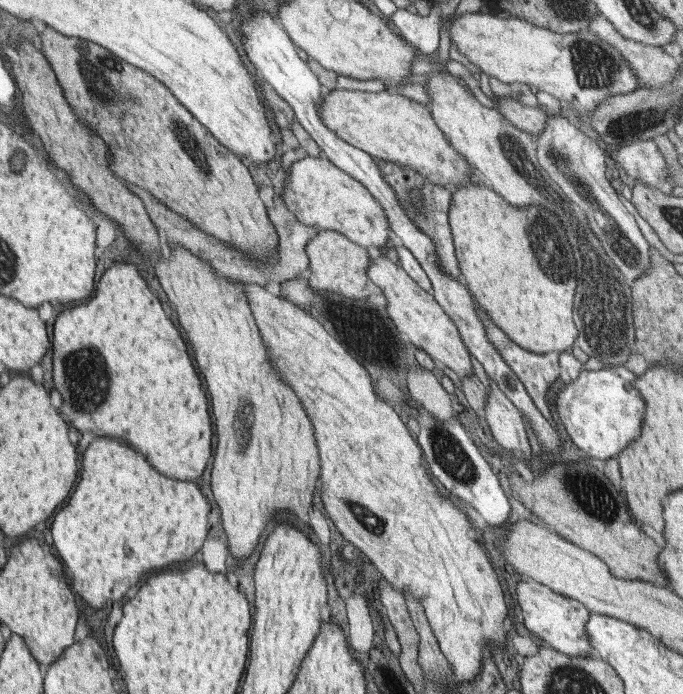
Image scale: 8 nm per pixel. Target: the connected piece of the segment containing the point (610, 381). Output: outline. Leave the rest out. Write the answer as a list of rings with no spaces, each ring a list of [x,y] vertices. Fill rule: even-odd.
[[[625,365],[611,369],[589,371],[582,369],[579,378],[565,384],[556,396],[556,408],[568,436],[593,460],[607,461],[642,434],[642,420],[646,403],[634,388],[634,376]]]

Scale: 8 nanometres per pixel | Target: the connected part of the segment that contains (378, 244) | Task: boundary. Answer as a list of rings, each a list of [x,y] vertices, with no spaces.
[[[308,155],[293,163],[284,178],[281,194],[286,207],[303,224],[320,230],[335,230],[366,249],[377,251],[388,242],[389,216],[384,216],[380,202],[374,202],[361,181],[348,176],[346,171],[342,172],[330,159]]]

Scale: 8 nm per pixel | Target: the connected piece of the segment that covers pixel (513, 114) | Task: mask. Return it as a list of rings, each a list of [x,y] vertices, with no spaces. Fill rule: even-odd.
[[[498,96],[493,98],[492,102],[516,128],[533,136],[537,136],[544,130],[544,124],[549,118],[542,108],[516,102],[510,96]]]

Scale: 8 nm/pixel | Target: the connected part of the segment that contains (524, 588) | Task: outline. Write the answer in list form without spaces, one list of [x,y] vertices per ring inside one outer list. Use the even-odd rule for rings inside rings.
[[[529,579],[528,582],[518,584],[516,598],[518,598],[520,610],[522,610],[524,625],[536,639],[547,642],[548,646],[568,656],[595,654],[590,637],[586,635],[586,622],[590,612],[584,607],[584,604],[576,599],[559,595],[545,584]]]

